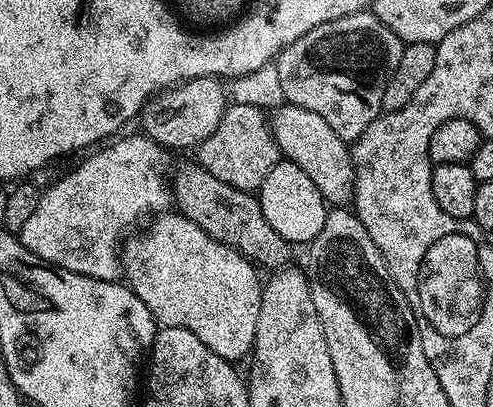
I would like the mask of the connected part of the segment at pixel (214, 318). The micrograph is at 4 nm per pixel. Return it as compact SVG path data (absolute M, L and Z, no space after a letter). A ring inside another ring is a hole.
M165 211L151 218L149 227L145 233L137 232L137 237L129 236L122 245L122 273L126 278L126 284L132 292L138 295L138 299L142 299L142 303L146 303L146 307L150 311L150 315L156 321L157 326L180 327L186 328L191 334L202 339L202 343L206 343L206 347L210 347L210 351L214 351L214 355L218 355L222 359L233 363L240 363L240 360L247 358L253 352L255 343L255 327L258 322L259 308L262 304L262 277L260 279L257 266L249 261L247 257L242 256L234 247L230 247L226 243L216 241L210 235L206 235L206 231L202 231L202 227L198 227L198 223L194 223L183 213L179 211Z

